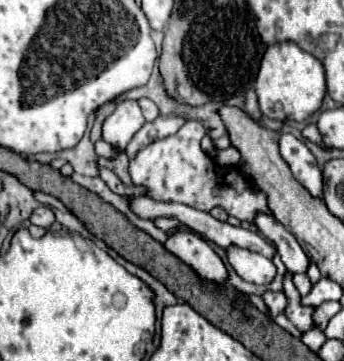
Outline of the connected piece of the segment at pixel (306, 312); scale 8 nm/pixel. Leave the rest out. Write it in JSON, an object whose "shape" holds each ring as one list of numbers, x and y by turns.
{"shape":[[287,273,285,277,285,295,289,299,289,307,285,309,285,315,289,321,295,323,295,327,299,331,309,331,313,327,313,311,315,307,303,307,299,303,299,291,295,289,293,281,291,281,291,273]]}

